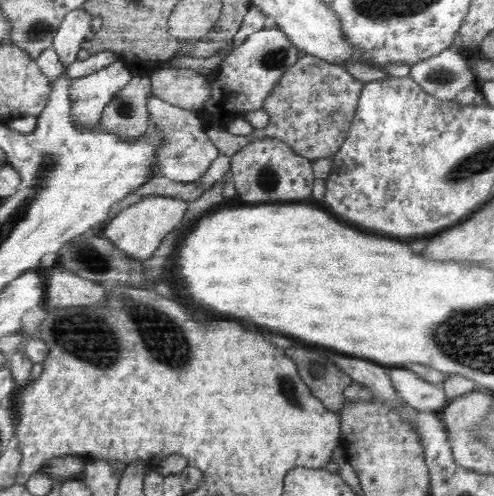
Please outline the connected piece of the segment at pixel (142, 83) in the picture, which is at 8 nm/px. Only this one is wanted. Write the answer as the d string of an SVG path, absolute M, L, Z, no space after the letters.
M150 75L132 77L132 80L104 107L99 127L126 141L150 132L147 105L150 96L152 96Z

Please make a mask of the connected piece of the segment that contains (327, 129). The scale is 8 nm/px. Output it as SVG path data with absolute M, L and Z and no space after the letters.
M306 55L280 77L278 84L274 85L267 96L262 109L268 113L269 119L261 135L285 142L296 154L311 161L333 157L348 137L362 88L364 83L348 73L343 66L329 64L319 57Z

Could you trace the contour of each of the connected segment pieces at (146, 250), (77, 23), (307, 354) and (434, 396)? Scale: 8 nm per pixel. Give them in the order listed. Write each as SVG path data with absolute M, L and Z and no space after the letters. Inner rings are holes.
M146 195L139 199L131 199L114 210L110 219L105 222L103 236L108 237L128 257L145 262L161 245L164 237L179 226L188 205L188 201L160 195Z
M84 8L69 12L62 20L58 32L53 38L54 51L60 57L60 63L67 65L77 63L81 44L86 41L86 34L92 30L93 17Z
M293 346L284 350L285 355L291 358L297 366L300 378L308 385L311 393L318 399L322 400L325 407L330 411L340 411L345 403L344 389L353 383L351 376L342 372L332 361L322 356L321 349L307 348L307 346Z
M404 368L388 369L396 392L405 404L411 405L416 410L434 412L438 415L448 404L441 383L432 384L420 378L415 372Z

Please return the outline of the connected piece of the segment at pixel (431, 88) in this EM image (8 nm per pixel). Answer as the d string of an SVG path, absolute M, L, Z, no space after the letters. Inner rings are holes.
M448 51L411 66L410 77L424 92L440 100L452 100L467 86L478 83L469 64L459 52Z

